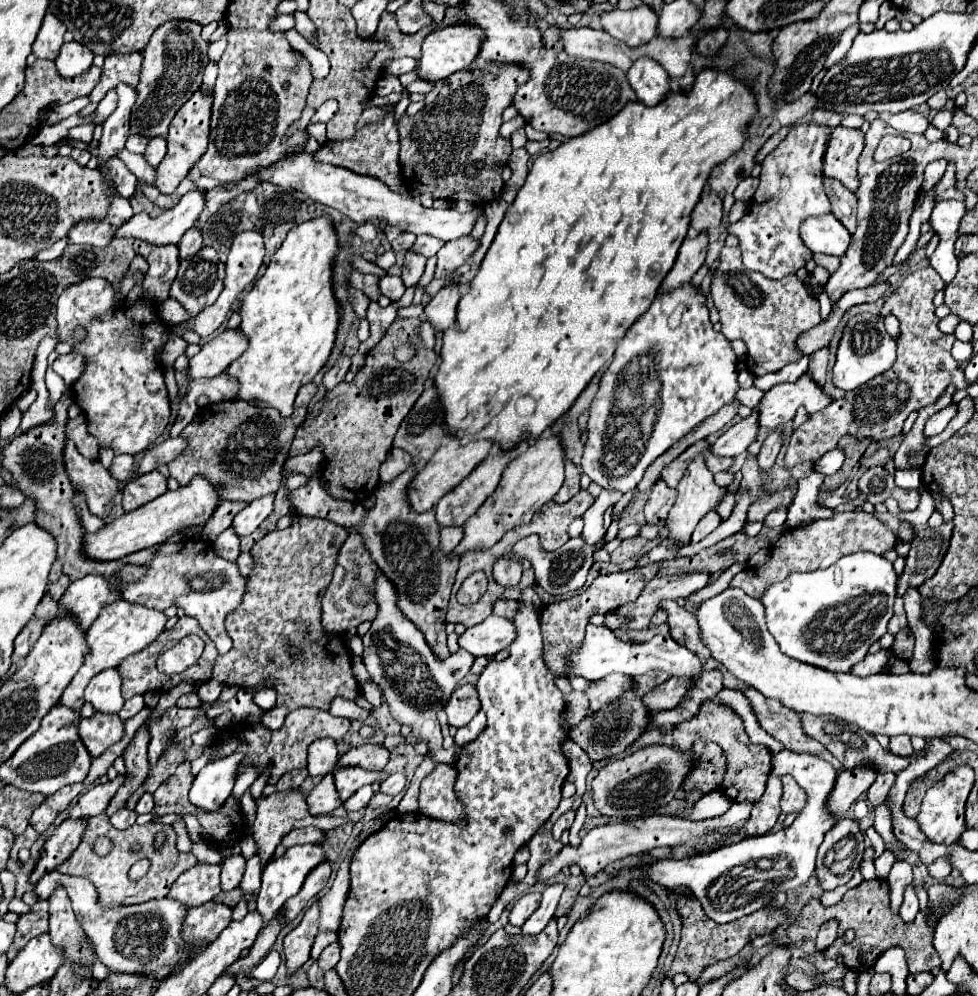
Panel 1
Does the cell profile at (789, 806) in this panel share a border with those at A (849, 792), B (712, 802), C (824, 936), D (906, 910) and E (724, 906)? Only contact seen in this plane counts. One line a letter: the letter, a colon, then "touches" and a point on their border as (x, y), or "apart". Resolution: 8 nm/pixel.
A: apart
B: apart
C: apart
D: apart
E: touches (800, 787)

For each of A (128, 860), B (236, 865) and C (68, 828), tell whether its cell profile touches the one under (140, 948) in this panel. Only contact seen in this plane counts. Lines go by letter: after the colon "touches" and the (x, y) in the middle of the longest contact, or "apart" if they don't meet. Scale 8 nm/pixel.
A: touches (98, 894)
B: apart
C: touches (46, 874)

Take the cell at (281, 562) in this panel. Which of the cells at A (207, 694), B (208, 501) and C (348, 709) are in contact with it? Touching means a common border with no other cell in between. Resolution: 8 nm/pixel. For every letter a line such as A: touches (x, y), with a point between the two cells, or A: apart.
A: touches (218, 681)
B: apart
C: touches (342, 697)

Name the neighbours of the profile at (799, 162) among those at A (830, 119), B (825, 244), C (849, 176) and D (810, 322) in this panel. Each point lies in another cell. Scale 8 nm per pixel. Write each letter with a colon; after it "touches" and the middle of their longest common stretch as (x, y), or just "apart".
A: touches (822, 125)
B: touches (801, 227)
C: touches (824, 152)
D: touches (759, 271)

